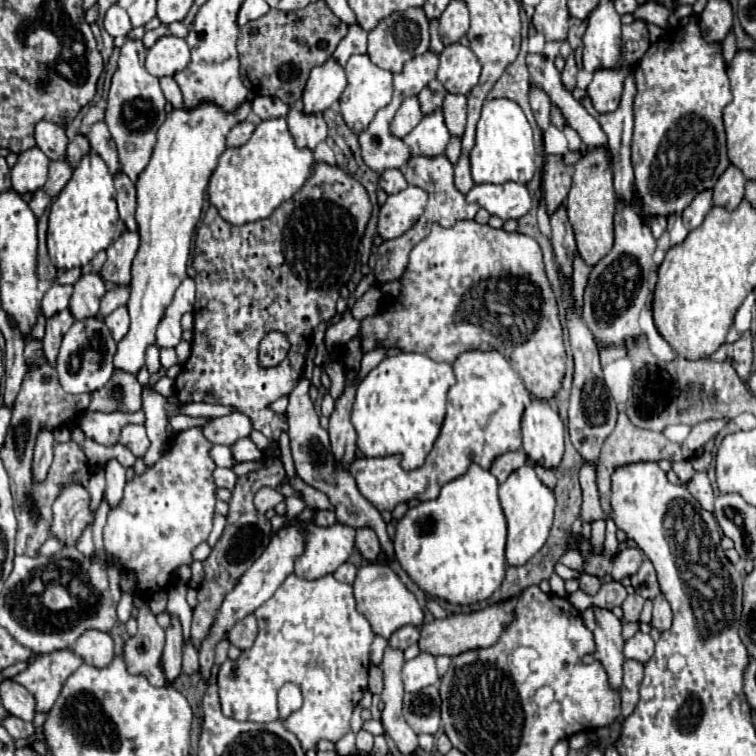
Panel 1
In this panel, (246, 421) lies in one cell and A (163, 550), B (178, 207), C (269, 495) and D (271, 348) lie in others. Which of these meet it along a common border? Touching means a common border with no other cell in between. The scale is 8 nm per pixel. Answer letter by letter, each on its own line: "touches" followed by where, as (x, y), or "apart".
A: touches (205, 436)
B: touches (193, 237)
C: apart
D: touches (259, 348)

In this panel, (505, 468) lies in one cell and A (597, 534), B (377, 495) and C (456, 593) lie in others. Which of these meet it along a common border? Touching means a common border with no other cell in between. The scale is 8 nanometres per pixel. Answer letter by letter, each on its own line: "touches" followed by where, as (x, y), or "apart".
A: apart
B: touches (503, 454)
C: touches (494, 476)

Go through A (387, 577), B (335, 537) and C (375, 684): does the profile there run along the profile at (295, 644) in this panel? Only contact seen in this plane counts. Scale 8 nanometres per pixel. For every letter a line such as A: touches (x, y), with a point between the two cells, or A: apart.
A: touches (360, 611)
B: touches (311, 579)
C: touches (367, 678)

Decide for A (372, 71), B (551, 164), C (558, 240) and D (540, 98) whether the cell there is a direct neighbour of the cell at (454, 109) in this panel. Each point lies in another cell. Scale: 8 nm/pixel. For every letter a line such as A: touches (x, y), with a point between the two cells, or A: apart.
A: apart
B: apart
C: apart
D: apart

